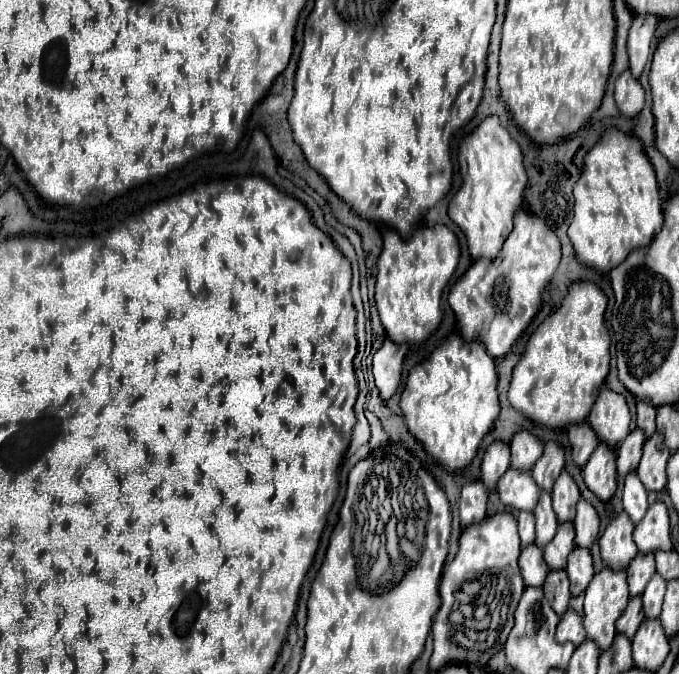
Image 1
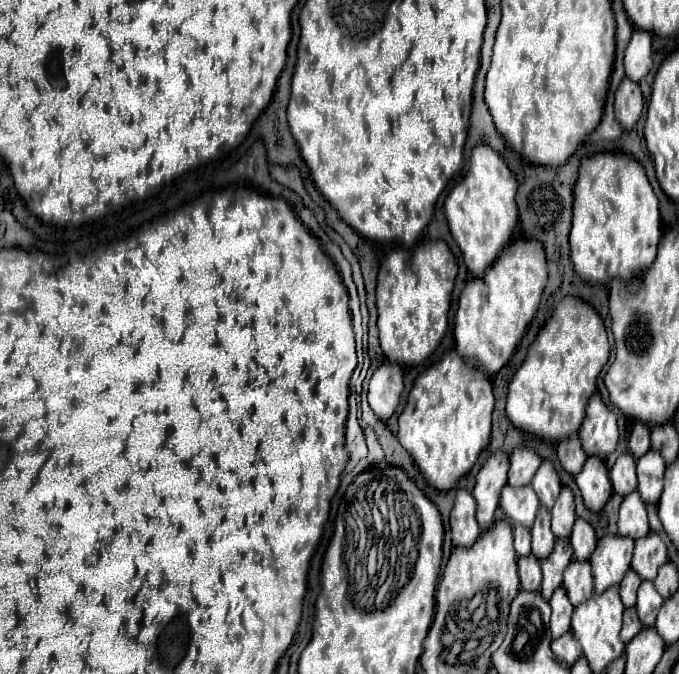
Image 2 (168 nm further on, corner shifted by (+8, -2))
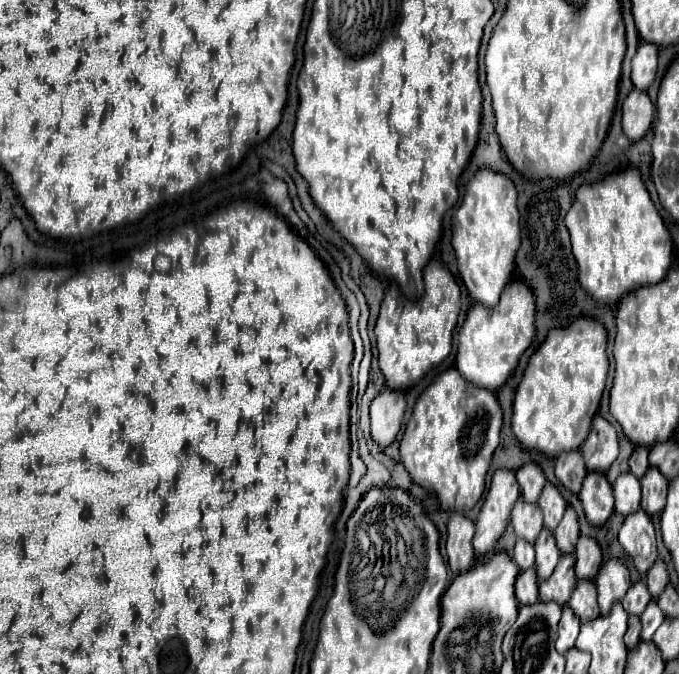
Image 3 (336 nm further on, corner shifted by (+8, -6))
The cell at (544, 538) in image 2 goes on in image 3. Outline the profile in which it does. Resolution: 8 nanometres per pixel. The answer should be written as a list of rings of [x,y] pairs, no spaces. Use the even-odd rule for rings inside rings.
[[[541,530],[539,538],[535,542],[535,554],[537,554],[537,562],[535,562],[537,576],[539,576],[539,580],[547,580],[553,574],[553,570],[561,558],[555,538],[553,538],[553,534],[549,534],[549,530]]]

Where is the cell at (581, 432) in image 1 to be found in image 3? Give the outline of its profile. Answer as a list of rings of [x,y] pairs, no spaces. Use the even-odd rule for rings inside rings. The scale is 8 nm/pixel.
[[[579,450],[573,452],[565,452],[559,454],[559,458],[555,460],[555,476],[559,478],[559,482],[573,494],[577,494],[581,490],[583,478],[587,476],[585,470],[585,462],[581,458]]]

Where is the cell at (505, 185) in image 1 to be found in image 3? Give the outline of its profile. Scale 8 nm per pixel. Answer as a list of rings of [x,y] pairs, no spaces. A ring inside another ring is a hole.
[[[489,168],[479,170],[465,188],[465,196],[453,216],[453,248],[459,274],[475,304],[493,308],[503,288],[513,280],[515,256],[521,246],[517,190],[511,178]]]

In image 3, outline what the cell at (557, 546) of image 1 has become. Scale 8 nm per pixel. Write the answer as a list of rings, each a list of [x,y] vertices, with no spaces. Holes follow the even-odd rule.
[[[563,554],[557,570],[553,572],[553,576],[549,578],[549,582],[539,582],[539,596],[541,602],[559,602],[561,606],[565,606],[571,598],[571,592],[577,586],[577,578],[575,578],[575,556],[573,554]]]

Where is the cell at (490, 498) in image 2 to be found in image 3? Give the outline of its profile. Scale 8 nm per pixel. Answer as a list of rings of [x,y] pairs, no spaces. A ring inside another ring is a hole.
[[[507,468],[497,470],[475,522],[477,526],[473,538],[475,552],[487,554],[495,548],[497,540],[505,534],[509,526],[511,510],[517,500],[519,500],[519,484],[515,472]]]

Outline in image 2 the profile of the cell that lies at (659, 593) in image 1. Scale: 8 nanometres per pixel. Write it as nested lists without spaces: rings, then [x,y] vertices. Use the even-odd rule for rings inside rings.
[[[643,582],[639,586],[639,594],[637,594],[637,614],[639,614],[639,620],[645,624],[645,626],[653,626],[655,618],[657,618],[657,612],[663,604],[663,598],[657,594],[657,590],[653,588],[653,582]]]

